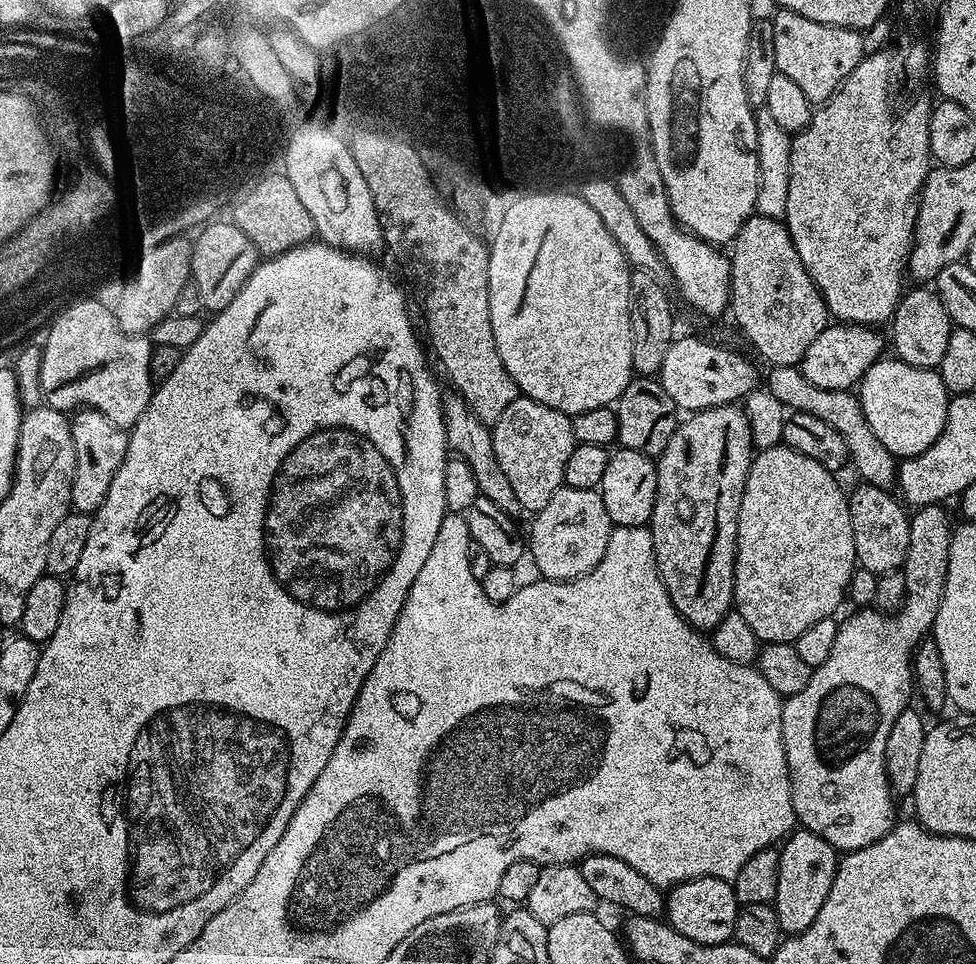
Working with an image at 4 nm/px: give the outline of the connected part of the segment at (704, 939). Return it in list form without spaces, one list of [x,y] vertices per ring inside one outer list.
[[[699,876],[675,885],[666,896],[666,920],[678,934],[699,944],[727,944],[734,937],[734,922],[741,905],[731,883],[713,876]]]

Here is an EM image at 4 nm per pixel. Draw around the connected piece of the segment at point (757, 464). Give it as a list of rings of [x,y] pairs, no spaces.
[[[777,446],[757,451],[752,457],[752,465],[746,478],[746,486],[740,503],[738,514],[738,538],[736,539],[736,565],[734,566],[734,594],[732,602],[734,611],[745,619],[746,626],[750,626],[757,641],[764,644],[791,644],[796,641],[802,630],[807,630],[814,622],[822,622],[827,616],[835,617],[840,603],[845,602],[849,595],[849,588],[853,573],[857,570],[856,543],[854,542],[854,526],[850,518],[850,500],[840,489],[837,477],[830,470],[826,470],[814,458],[806,458],[806,454],[798,454],[798,450],[787,446]]]

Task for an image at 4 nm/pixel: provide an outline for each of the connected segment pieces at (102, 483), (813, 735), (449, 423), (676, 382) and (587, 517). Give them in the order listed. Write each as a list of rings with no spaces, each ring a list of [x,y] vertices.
[[[85,408],[77,411],[71,417],[72,438],[74,440],[74,482],[72,483],[72,508],[77,512],[94,514],[106,502],[106,494],[110,494],[110,482],[114,482],[114,474],[122,466],[128,449],[128,432],[123,428],[114,426],[110,418],[106,418],[101,412],[93,408]]]
[[[925,504],[911,513],[908,522],[910,546],[902,569],[906,594],[899,609],[891,614],[872,606],[856,610],[848,621],[840,624],[838,638],[834,638],[834,647],[830,649],[830,658],[812,670],[810,682],[806,682],[803,690],[798,690],[798,694],[787,697],[782,703],[782,742],[792,783],[792,805],[799,827],[818,834],[818,838],[826,838],[832,848],[844,854],[878,842],[878,838],[888,833],[898,820],[897,801],[888,785],[884,765],[886,738],[890,738],[890,726],[894,726],[898,714],[909,707],[911,700],[908,699],[914,696],[914,653],[921,640],[931,633],[942,602],[954,531],[953,525],[948,525],[944,510],[939,504]]]
[[[448,390],[441,395],[440,405],[444,415],[444,438],[449,449],[452,448],[457,457],[468,464],[473,472],[474,482],[476,483],[479,495],[490,498],[498,510],[509,514],[516,514],[521,511],[518,497],[507,480],[506,474],[502,474],[502,466],[498,466],[498,457],[494,454],[494,442],[489,425],[479,420],[466,406],[464,399],[454,390]]]
[[[694,336],[673,339],[670,350],[666,350],[666,358],[662,358],[662,366],[658,379],[674,398],[677,409],[685,413],[701,412],[714,406],[735,404],[744,397],[757,391],[762,384],[762,372],[755,368],[740,352],[731,352],[720,344],[707,344]]]
[[[562,486],[542,506],[542,510],[531,517],[532,533],[527,533],[526,548],[530,560],[536,563],[541,577],[546,580],[577,580],[586,575],[598,562],[602,562],[606,542],[614,527],[610,514],[606,514],[606,506],[602,506],[602,498],[595,488],[590,490],[574,490]]]

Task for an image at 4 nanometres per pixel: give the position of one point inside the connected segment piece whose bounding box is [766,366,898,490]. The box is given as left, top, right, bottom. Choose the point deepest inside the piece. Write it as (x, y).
(876, 466)

